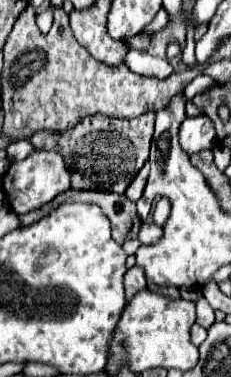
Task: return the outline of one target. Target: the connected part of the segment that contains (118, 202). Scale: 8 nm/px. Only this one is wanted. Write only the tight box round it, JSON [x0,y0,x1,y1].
[19,189,141,245]

